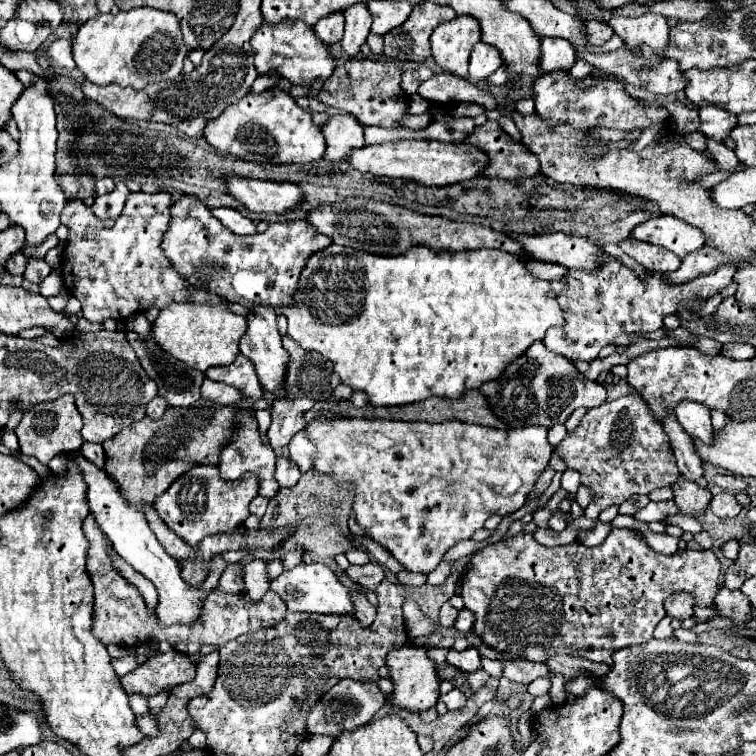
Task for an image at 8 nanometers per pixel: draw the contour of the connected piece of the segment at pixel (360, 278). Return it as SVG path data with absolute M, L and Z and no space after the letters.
M328 246L324 252L316 252L310 256L306 268L300 274L300 284L296 292L296 302L290 307L275 310L277 315L284 315L288 320L288 336L308 352L318 352L326 360L334 364L334 372L340 376L340 382L350 386L352 390L362 390L368 396L368 404L372 406L404 406L412 402L420 402L430 396L444 396L444 398L462 398L464 392L480 388L484 382L498 378L510 362L522 356L534 342L544 340L546 330L552 326L562 326L564 316L554 300L554 292L550 290L550 282L534 278L522 260L516 256L502 252L502 250L474 250L474 252L442 252L436 254L430 248L418 246L410 248L404 256L384 258L374 254L360 254L352 256L350 248L342 246Z

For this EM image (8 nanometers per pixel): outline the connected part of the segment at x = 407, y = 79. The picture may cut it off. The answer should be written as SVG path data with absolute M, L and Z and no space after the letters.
M420 64L420 68L416 70L406 70L402 74L402 88L406 94L414 94L418 90L418 86L428 80L432 76L432 70L426 64Z

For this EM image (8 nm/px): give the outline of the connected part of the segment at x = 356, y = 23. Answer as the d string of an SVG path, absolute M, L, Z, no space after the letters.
M366 4L350 6L344 12L344 16L346 16L346 28L344 28L344 36L342 36L342 50L348 58L354 58L370 34L372 18L370 18Z

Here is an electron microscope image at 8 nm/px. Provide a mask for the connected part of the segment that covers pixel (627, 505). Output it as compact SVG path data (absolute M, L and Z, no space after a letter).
M638 495L624 501L619 508L622 512L624 511L624 515L634 515L637 511L644 508L648 502L650 502L650 499L648 499L647 495Z

